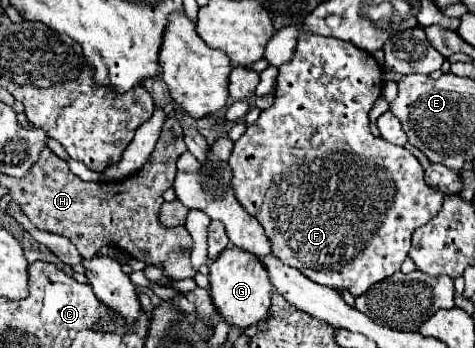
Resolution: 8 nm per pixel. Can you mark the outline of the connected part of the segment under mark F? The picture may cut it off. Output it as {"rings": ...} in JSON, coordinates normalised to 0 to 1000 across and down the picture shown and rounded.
{"rings":[[[636,86],[619,167],[589,190],[577,305],[556,316],[493,408],[480,460],[493,494],[493,563],[556,649],[581,741],[669,816],[703,833],[728,828],[745,851],[842,776],[867,707],[867,667],[905,638],[939,569],[935,552],[897,529],[893,483],[859,425],[829,420],[779,379],[775,328],[804,276],[804,253],[804,190],[771,144]]]}

